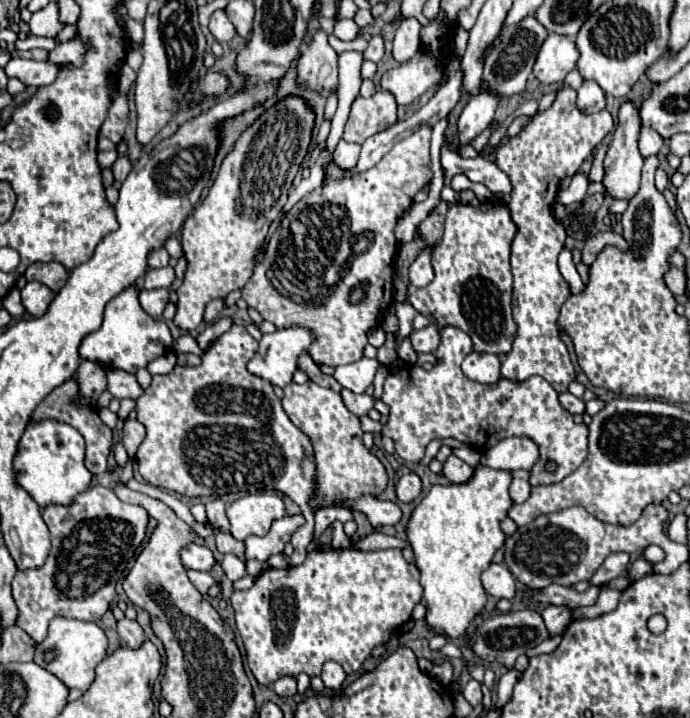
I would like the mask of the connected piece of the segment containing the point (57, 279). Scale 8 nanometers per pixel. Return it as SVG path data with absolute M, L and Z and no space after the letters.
M35 262L27 268L25 272L25 278L27 280L37 280L45 286L49 286L55 294L65 286L67 278L69 278L69 272L57 264L57 262L49 262L49 264L43 264L43 262Z

